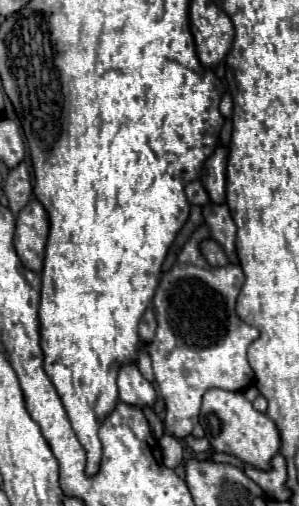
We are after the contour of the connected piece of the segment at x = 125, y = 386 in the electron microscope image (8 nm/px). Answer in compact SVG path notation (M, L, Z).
M128 362L128 364L122 364L118 370L118 396L126 404L144 408L144 406L154 406L156 390L140 374L136 362Z

